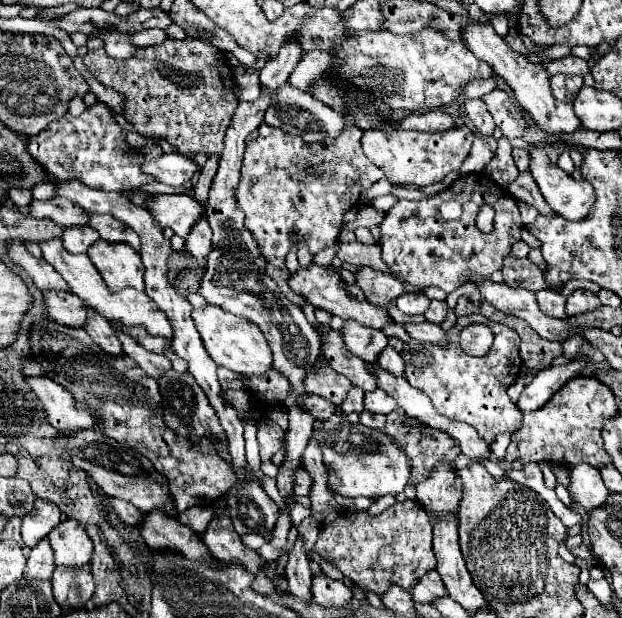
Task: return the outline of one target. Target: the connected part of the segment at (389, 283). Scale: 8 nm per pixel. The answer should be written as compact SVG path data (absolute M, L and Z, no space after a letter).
M358 267L354 277L356 285L366 295L366 301L374 303L374 307L388 309L388 305L394 303L400 293L404 293L404 285L398 283L390 273L376 271L372 267Z

